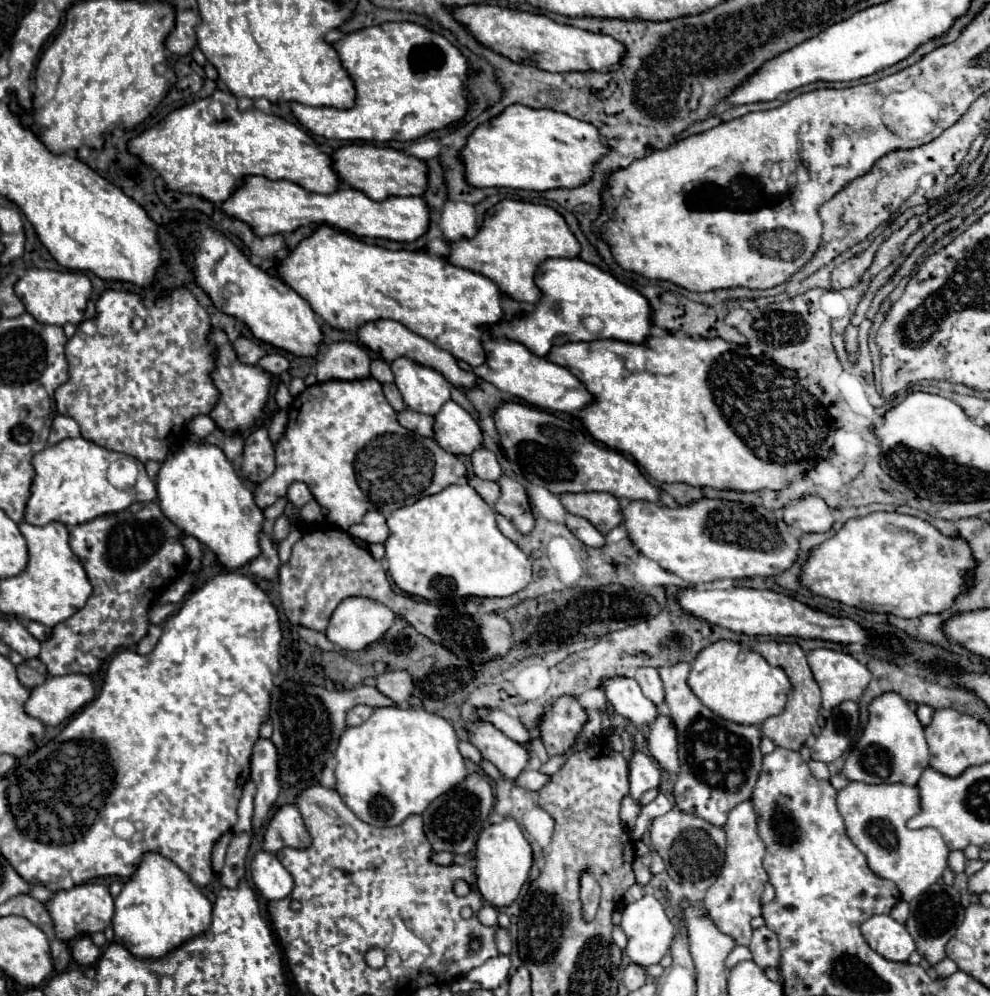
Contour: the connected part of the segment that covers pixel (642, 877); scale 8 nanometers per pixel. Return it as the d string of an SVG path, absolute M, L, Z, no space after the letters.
M636 857L636 863L634 863L634 873L636 873L636 883L638 883L640 887L646 887L648 881L652 879L650 869L646 869L646 867L638 861L638 857Z

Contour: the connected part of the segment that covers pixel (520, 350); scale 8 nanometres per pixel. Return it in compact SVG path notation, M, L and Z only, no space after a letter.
M484 341L484 347L488 351L488 361L480 367L470 367L464 361L458 361L458 365L464 371L472 371L476 377L496 385L500 391L506 391L514 397L520 397L522 401L548 409L548 411L566 411L566 413L578 413L586 405L594 401L592 393L584 387L584 383L574 377L566 367L556 365L544 357L534 355L530 349L526 349L518 341L508 341L508 343L498 343L498 341Z

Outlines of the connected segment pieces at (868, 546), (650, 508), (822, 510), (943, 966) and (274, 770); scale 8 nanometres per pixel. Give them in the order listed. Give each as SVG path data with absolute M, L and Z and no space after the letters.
M870 513L846 521L834 537L812 547L808 561L800 567L798 581L814 595L856 609L918 617L950 607L954 595L966 587L968 573L974 571L974 565L972 551L964 539L944 537L918 517Z
M702 497L680 507L630 501L622 507L622 525L644 557L656 561L664 571L682 577L690 585L756 575L774 577L786 571L798 553L798 539L788 533L788 525L772 511L720 499Z
M816 495L804 497L796 505L784 507L782 519L802 533L826 533L834 525L832 509Z
M946 957L946 959L942 959L940 963L936 963L936 965L934 965L934 971L938 973L938 977L942 977L942 979L944 979L944 977L950 977L952 973L956 973L956 971L958 971L958 967L956 967L956 963L954 963L952 959L948 959L948 957Z
M258 739L252 749L252 781L256 783L254 795L254 817L252 831L258 833L262 823L268 819L272 805L280 793L278 783L278 753L270 739Z

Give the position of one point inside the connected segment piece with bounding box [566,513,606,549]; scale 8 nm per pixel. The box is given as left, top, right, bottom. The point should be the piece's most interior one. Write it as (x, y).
(580, 527)

